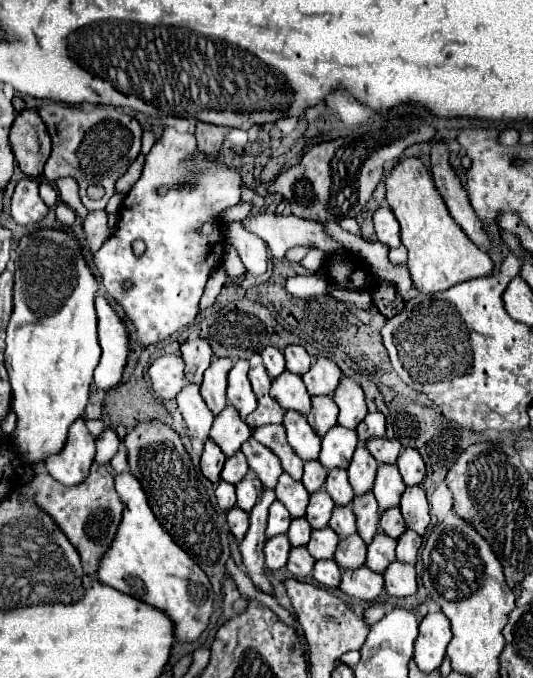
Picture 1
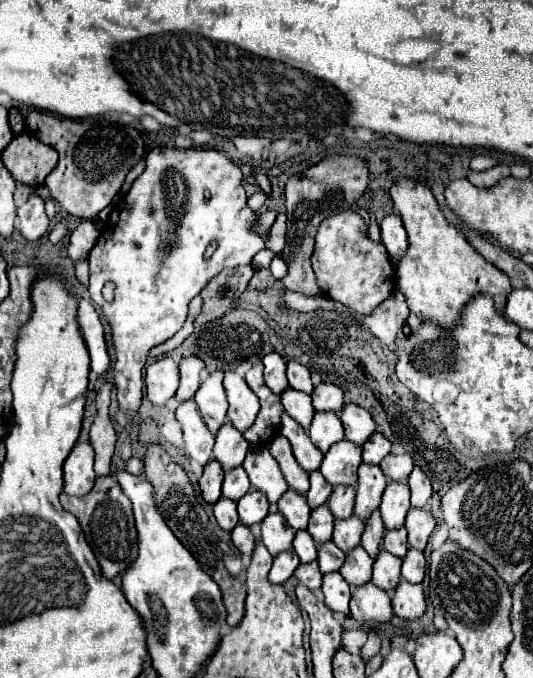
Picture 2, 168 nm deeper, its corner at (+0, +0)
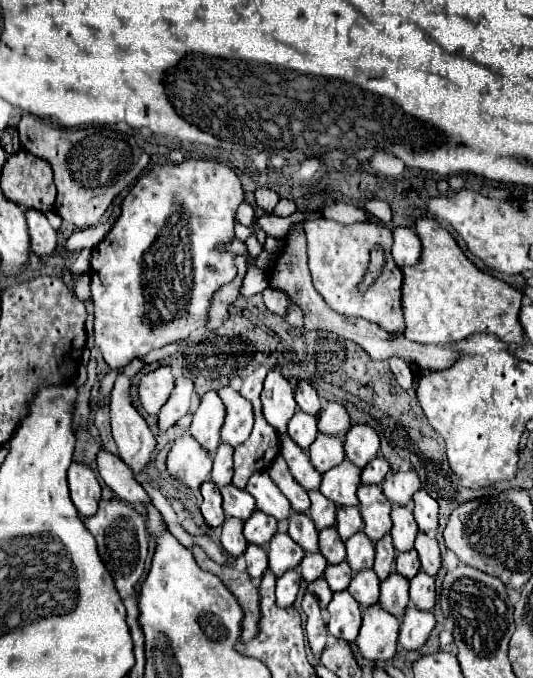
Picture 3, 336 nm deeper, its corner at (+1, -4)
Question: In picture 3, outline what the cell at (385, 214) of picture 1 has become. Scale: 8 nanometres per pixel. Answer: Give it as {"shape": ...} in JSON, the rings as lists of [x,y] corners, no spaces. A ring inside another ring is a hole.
{"shape":[[[393,227],[393,261],[399,267],[415,265],[421,255],[421,241],[409,227]]]}

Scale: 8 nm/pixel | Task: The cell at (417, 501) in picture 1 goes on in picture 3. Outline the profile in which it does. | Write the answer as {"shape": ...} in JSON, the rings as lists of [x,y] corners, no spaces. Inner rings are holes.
{"shape":[[[423,531],[417,533],[415,537],[415,549],[419,553],[419,561],[421,561],[421,569],[427,573],[437,573],[439,565],[441,565],[441,557],[439,557],[439,545],[435,535],[427,535]]]}

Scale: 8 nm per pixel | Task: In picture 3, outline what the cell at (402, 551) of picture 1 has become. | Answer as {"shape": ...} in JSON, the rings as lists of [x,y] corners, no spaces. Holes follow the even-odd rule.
{"shape":[[[421,569],[413,579],[409,579],[409,595],[415,607],[431,611],[435,605],[435,579]]]}

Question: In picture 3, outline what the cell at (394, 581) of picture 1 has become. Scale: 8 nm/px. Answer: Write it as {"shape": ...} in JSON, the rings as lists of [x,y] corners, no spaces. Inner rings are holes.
{"shape":[[[407,605],[403,617],[401,617],[401,629],[399,629],[399,643],[403,649],[419,649],[431,629],[435,627],[435,617],[431,611],[415,609],[415,605]]]}

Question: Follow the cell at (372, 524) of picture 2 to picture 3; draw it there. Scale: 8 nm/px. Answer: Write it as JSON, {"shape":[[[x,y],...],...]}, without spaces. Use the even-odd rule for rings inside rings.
{"shape":[[[385,533],[379,541],[375,541],[375,573],[379,575],[379,579],[387,577],[393,571],[393,563],[395,563],[395,547],[391,543],[391,535]]]}

